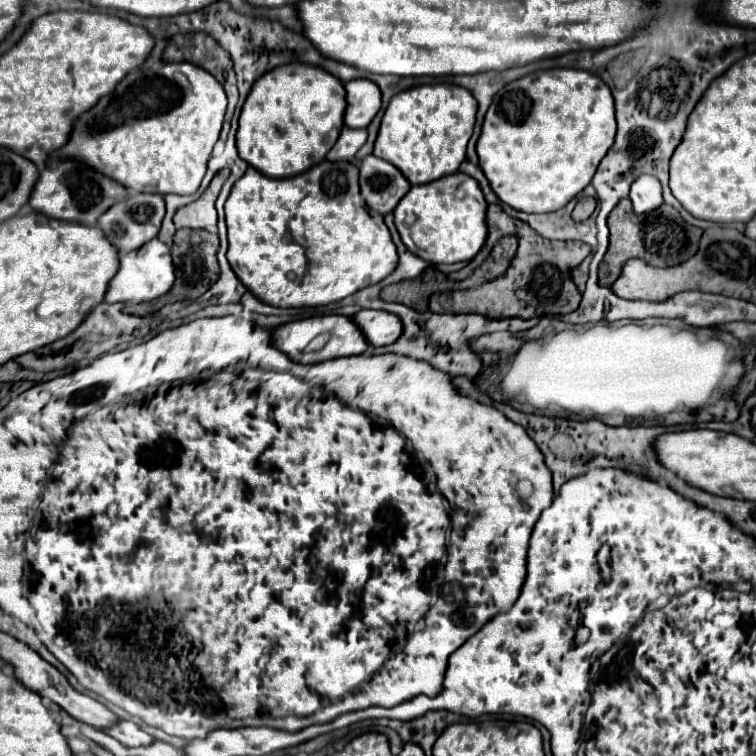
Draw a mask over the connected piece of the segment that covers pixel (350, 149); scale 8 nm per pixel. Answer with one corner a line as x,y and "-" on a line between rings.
343,127
337,143
327,153
329,161
353,161
355,153
361,149
361,145
367,141
367,129
349,129

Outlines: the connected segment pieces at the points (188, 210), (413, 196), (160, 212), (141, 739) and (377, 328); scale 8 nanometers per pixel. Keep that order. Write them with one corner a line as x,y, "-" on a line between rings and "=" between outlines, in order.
221,169
213,177
213,181
209,183
209,187
205,189
205,193
197,201
181,207
175,213
175,217
173,217
175,227
177,229
181,229
181,227
185,227
185,229
205,229
205,227
215,225
217,223
215,199
219,195
223,183
227,181
227,177
229,177
229,169
=
453,173
445,179
413,185
395,209
395,227
411,253
429,263
471,261
487,241
485,213
487,201
479,183
465,173
=
131,193
125,201
119,201
111,209
107,209
99,217
99,227
105,231
109,241
119,247
121,255
139,249
159,233
159,225
165,215
165,201
161,195
151,195
151,193
=
121,721
117,727
113,727
111,731
105,731
105,733
109,733
111,737
115,737
117,741
121,741
123,745
129,745
129,747
145,747
155,741
153,735
145,733
131,721
=
363,309
353,319
373,347
391,345
397,337
401,337
401,319
395,313

